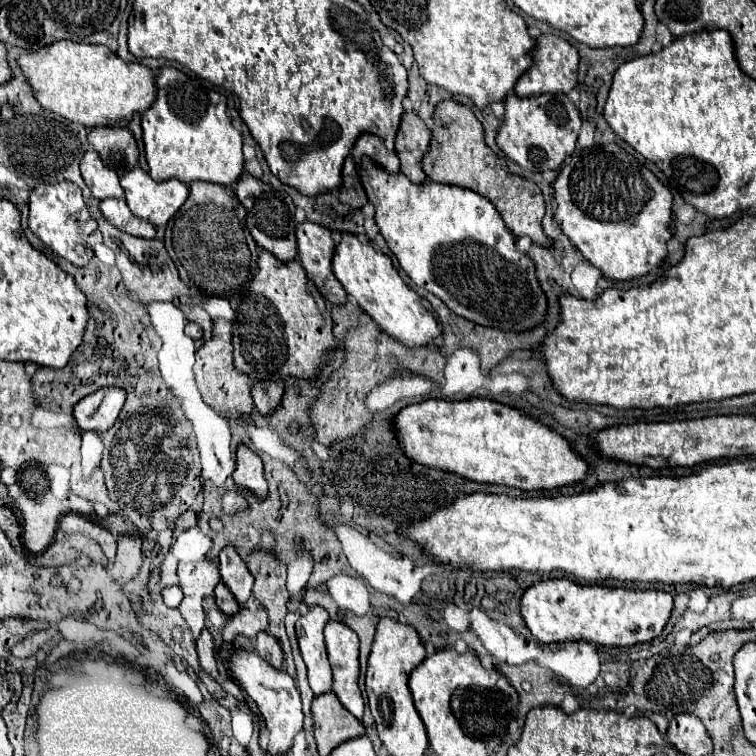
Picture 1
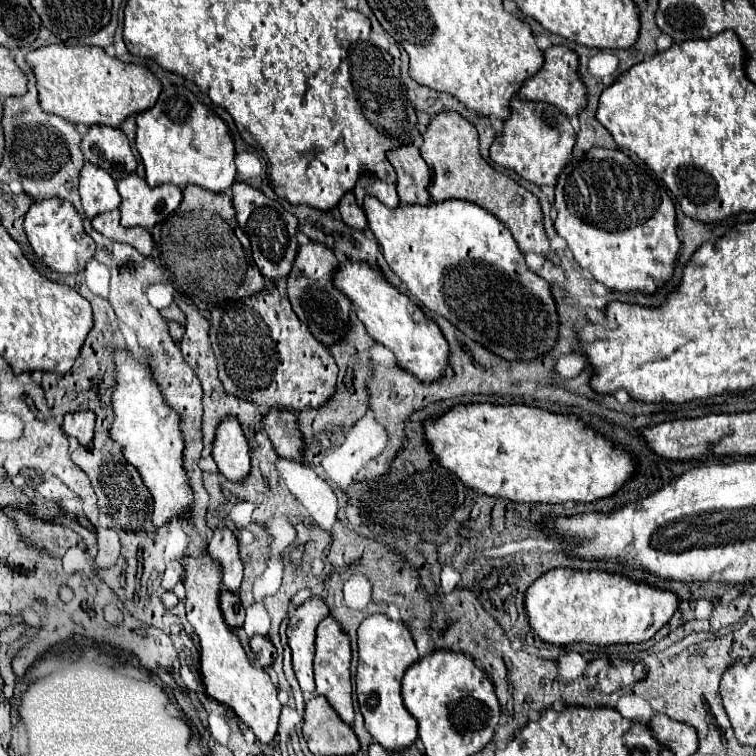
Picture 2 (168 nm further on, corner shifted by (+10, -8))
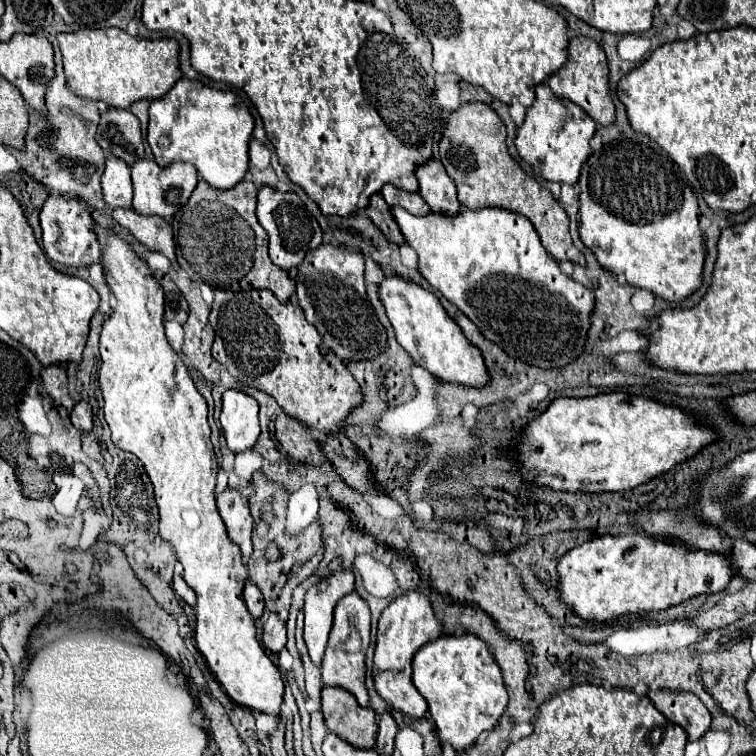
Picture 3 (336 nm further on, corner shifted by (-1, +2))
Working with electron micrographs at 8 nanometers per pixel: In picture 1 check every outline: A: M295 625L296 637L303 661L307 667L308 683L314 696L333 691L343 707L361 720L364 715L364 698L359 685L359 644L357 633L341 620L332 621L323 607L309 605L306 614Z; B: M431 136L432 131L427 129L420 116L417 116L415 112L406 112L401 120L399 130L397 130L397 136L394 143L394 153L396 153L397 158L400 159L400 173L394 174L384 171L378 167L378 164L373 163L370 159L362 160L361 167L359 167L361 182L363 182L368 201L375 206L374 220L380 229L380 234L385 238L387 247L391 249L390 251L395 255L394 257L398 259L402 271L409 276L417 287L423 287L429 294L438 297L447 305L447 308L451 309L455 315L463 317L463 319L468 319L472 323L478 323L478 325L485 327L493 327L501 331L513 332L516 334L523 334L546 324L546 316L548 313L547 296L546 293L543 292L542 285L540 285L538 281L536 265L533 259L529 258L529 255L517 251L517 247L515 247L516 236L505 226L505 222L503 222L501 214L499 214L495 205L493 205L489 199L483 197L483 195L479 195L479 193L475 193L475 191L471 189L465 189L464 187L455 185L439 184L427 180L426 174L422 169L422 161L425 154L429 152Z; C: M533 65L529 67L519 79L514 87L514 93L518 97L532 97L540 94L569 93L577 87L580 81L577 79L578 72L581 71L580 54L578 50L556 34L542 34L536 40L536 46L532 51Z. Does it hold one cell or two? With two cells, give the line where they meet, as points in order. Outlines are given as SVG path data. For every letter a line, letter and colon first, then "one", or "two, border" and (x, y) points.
A: two, border (330, 620), (324, 625), (323, 639), (331, 670), (332, 690)
B: two, border (400, 172), (415, 184), (421, 184), (428, 180)
C: one

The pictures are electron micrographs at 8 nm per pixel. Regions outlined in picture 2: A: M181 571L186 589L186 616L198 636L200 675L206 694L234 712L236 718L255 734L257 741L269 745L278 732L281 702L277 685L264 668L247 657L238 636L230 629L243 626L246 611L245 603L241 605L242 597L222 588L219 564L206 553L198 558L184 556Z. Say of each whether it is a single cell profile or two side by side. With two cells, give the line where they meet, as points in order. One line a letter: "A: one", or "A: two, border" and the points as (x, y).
A: two, border (221, 587), (218, 592), (218, 606), (223, 620), (230, 627)

